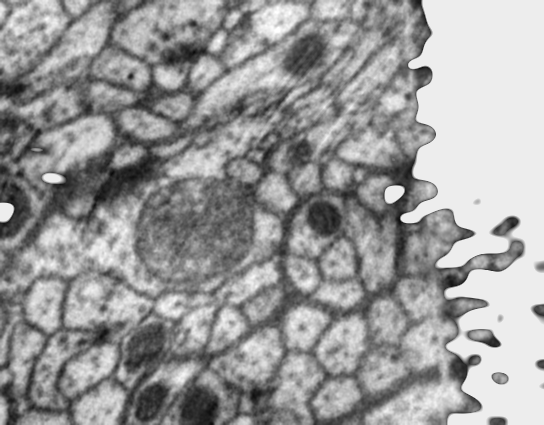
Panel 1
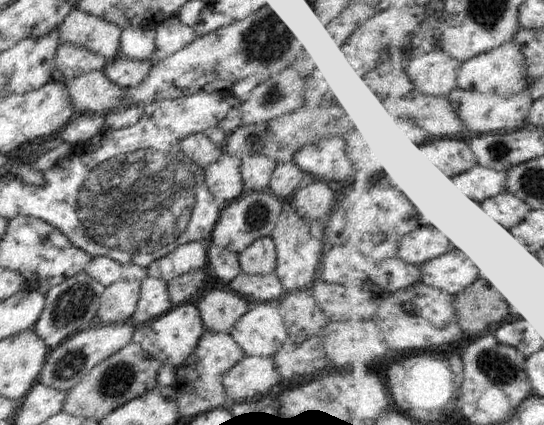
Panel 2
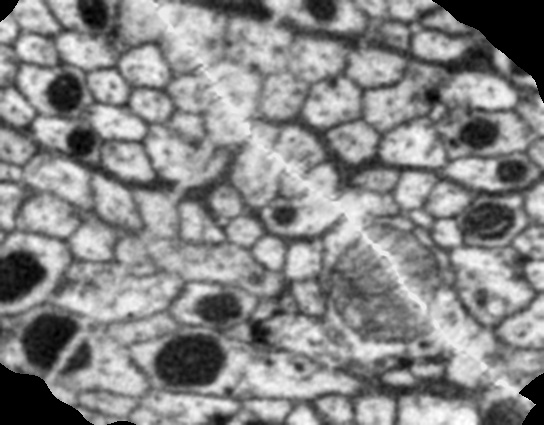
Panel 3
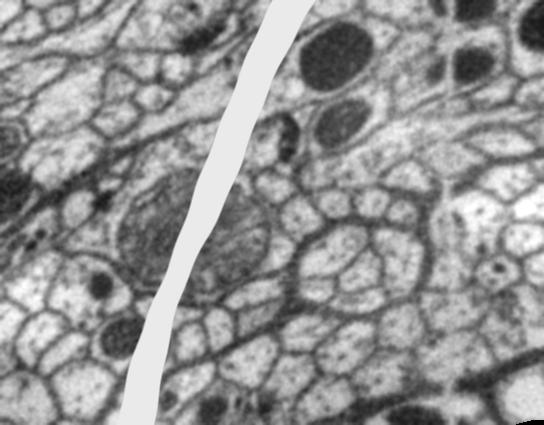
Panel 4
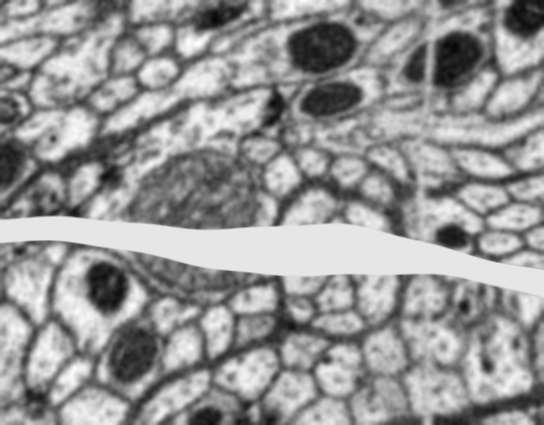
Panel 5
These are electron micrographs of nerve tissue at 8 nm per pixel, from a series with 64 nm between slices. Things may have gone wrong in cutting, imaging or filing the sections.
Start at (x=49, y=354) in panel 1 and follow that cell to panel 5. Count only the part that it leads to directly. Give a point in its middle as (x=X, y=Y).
(x=49, y=353)

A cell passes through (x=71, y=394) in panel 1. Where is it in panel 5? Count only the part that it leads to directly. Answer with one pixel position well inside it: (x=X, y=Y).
(x=80, y=374)

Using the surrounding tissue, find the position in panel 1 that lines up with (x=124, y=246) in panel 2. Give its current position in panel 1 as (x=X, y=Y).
(x=191, y=277)

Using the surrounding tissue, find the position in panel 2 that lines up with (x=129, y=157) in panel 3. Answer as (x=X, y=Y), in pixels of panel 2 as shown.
(x=450, y=161)

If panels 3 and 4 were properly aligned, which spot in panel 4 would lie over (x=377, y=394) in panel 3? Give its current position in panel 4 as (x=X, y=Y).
(x=132, y=134)

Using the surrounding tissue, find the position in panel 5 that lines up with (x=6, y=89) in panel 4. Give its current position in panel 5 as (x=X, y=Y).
(x=4, y=62)

